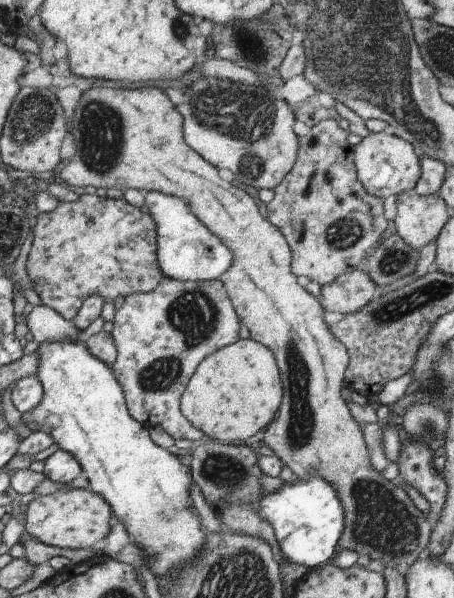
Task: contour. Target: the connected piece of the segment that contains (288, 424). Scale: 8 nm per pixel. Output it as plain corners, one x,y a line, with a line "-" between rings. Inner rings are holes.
143,85
143,87
140,89
115,89
115,87
103,87
103,88
93,87
93,89
90,89
89,91
85,91
85,93
83,93
81,95
81,98
79,99
79,102
77,103
77,106
75,107
75,110
73,112
73,116
72,116
72,119
68,125
68,128
69,128
69,133
71,133
71,137
73,139
73,147
75,148
75,156
73,157
73,161
69,161
69,162
63,161
62,164
60,165
60,167
54,171
54,173
56,174
56,177
58,179
61,179
61,181
63,181
69,187
73,187
73,188
74,187
83,187
89,191
91,191
95,188
98,188
98,187
102,187
103,189
109,189
109,187
113,187
113,189
120,189
123,192
123,191
125,191
125,189
129,189
129,187
130,187
131,189
138,189
139,191
141,191
142,194
145,194
147,192
159,192
159,193
162,193
164,196
171,196
171,197
174,197
176,199
180,199
183,202
186,202
186,206
188,207
190,212
213,235
215,235
215,237
217,237
217,239
219,239
219,241
222,241
222,244
228,250
230,250
231,255
232,255
231,265
229,265
229,267
222,273
222,275
218,277
218,280
221,281
221,283
224,285
225,291
227,292
227,297
229,297
229,299
231,300
233,309
235,310
237,317
240,319
241,323
243,323
243,325
245,325
245,327
247,327
247,331
249,331
250,339
253,340
255,343
260,343
261,345
263,345
263,347
266,347
267,349
269,349
269,351
273,354
273,357
275,360
275,365
277,366
277,369
279,370
280,382
282,383
281,403
279,404
278,410
276,411
276,415
272,419
271,423
269,423
269,425
267,425
267,427
265,427
263,429
263,431
264,431
264,434
263,434
264,445
269,447
269,449
271,449
271,451
273,451
274,455
277,456
282,461
282,464
287,465
287,467
289,467
289,469
292,471
293,475
295,475
295,477
297,477
299,480
307,480
308,479
308,472
310,470
316,470
318,472
318,474
331,486
331,489
334,489
334,492
338,496
339,503
341,504
341,507
342,507
342,514
343,514
344,518
343,518
343,527
342,527
341,535
339,536
339,539
337,540
337,543
335,544
333,553
329,556
328,561
324,562
322,565
325,565
325,563
329,563
329,562
334,563
334,559
336,558
336,555
340,551
349,550
352,555
355,555
357,557
360,555
367,555
367,557
369,557
369,559
373,559
373,561
379,561
379,565
381,565
381,567
384,567
384,568
393,568
394,567
397,571
400,571
402,574
407,573
407,568
409,568
410,565
414,563
414,561
419,557
419,555
421,555
421,553
426,551
426,547
428,545
428,541
430,538
430,533
432,531
433,523
429,523
424,512
422,512
421,510
417,510
417,507
415,507
413,502
411,502
411,499
409,498
409,496
407,496
407,493
401,488
401,485
397,484
393,480
386,480
385,478
383,478
381,476
381,474
379,472
376,472
375,469
373,469
373,467
371,466
371,463
369,462
369,457
368,457
369,453
366,450
365,443
363,442
363,436
360,435
361,434
360,429
359,429
358,425
351,418
351,414
349,414
349,408
347,408
347,404
343,401
343,399
341,398
341,395
339,394
342,387
344,386
344,383
342,383
343,373
345,373
345,368
348,367
348,362
349,362
347,353
345,351
345,347
343,346
343,344
341,344
341,342
339,342
339,340
334,338
331,335
331,333
328,331
327,324
325,324
323,322
323,319
322,319
323,309
321,308
321,306
319,306
318,299
311,296
311,294
309,294
305,290
305,288
301,288
301,286
299,286
297,284
297,281
295,280
296,277
291,273
291,270
290,270
290,249
288,248
288,245
287,245
287,242
285,241
285,238
281,235
281,233
279,233
279,230
276,227
273,227
273,225
271,225
265,218
263,218
259,214
259,211
257,210
257,205
255,205
255,203
253,202
253,199
247,193
243,192
239,187
232,186
231,184
229,184
229,182
221,179
221,177
219,177
219,173
217,172
218,169
214,165
211,165
208,161
205,161
203,159
203,157
201,157
196,151
193,151
193,149
191,149
186,144
186,141
184,140
184,137
183,137
183,118
182,118
182,115
178,112
178,109
175,107
175,105
171,104
171,101
169,100
169,98
167,98
166,94
164,92
157,90
156,88
145,87
145,85

